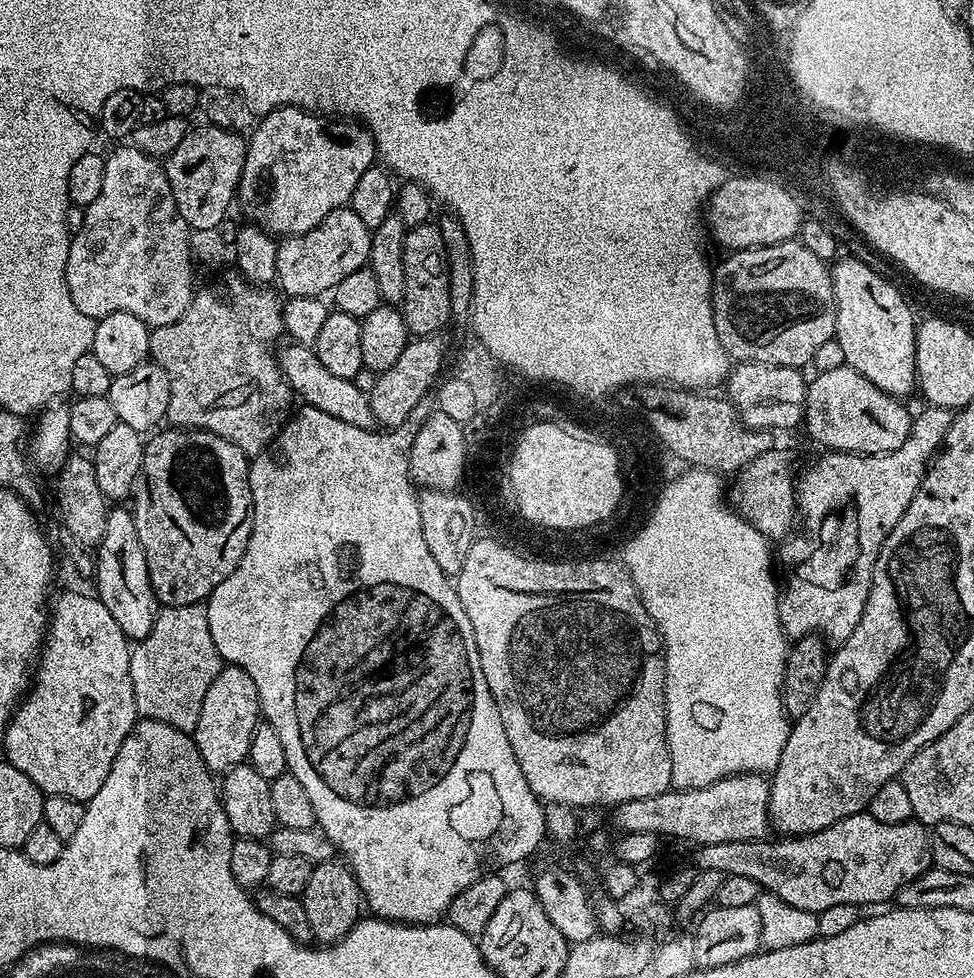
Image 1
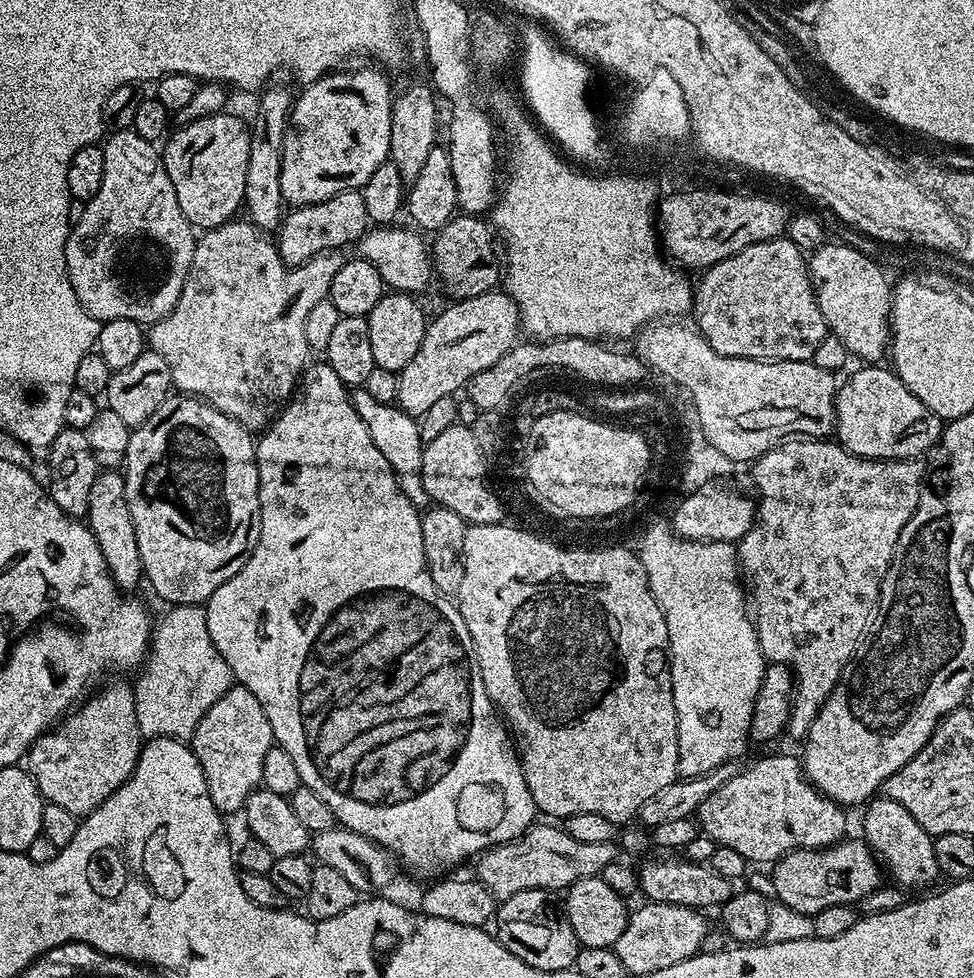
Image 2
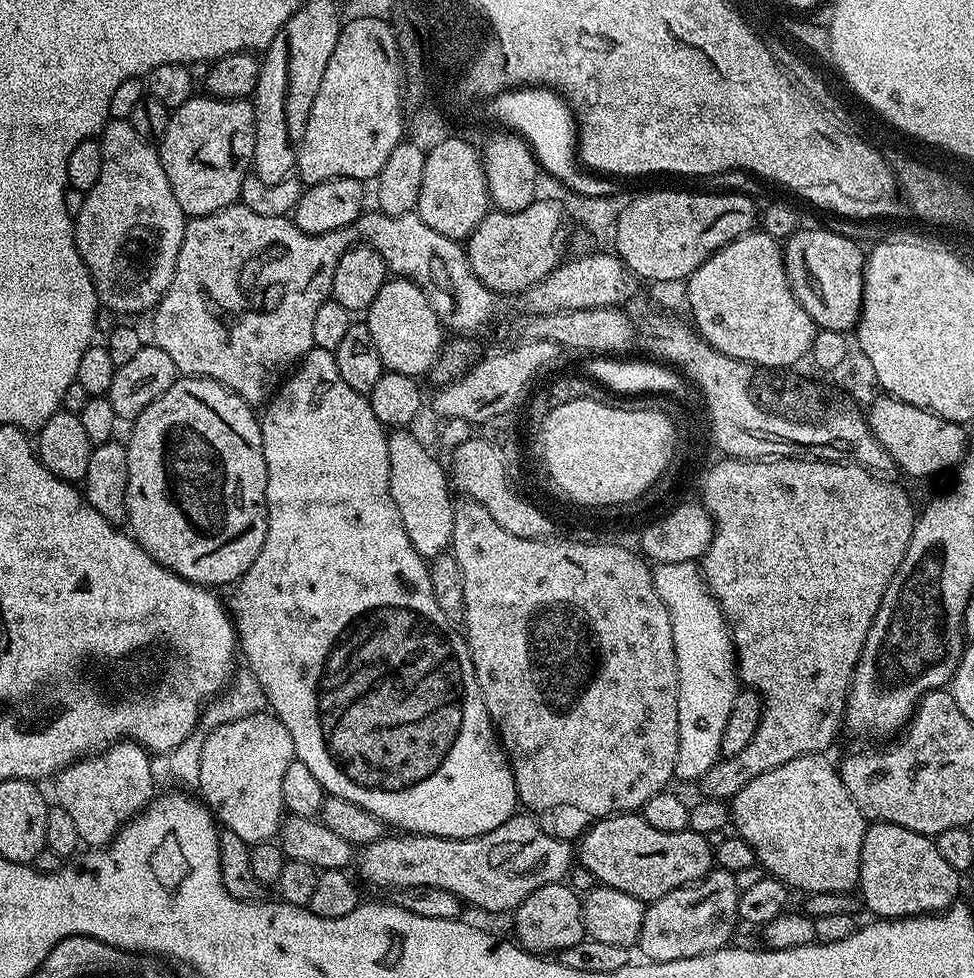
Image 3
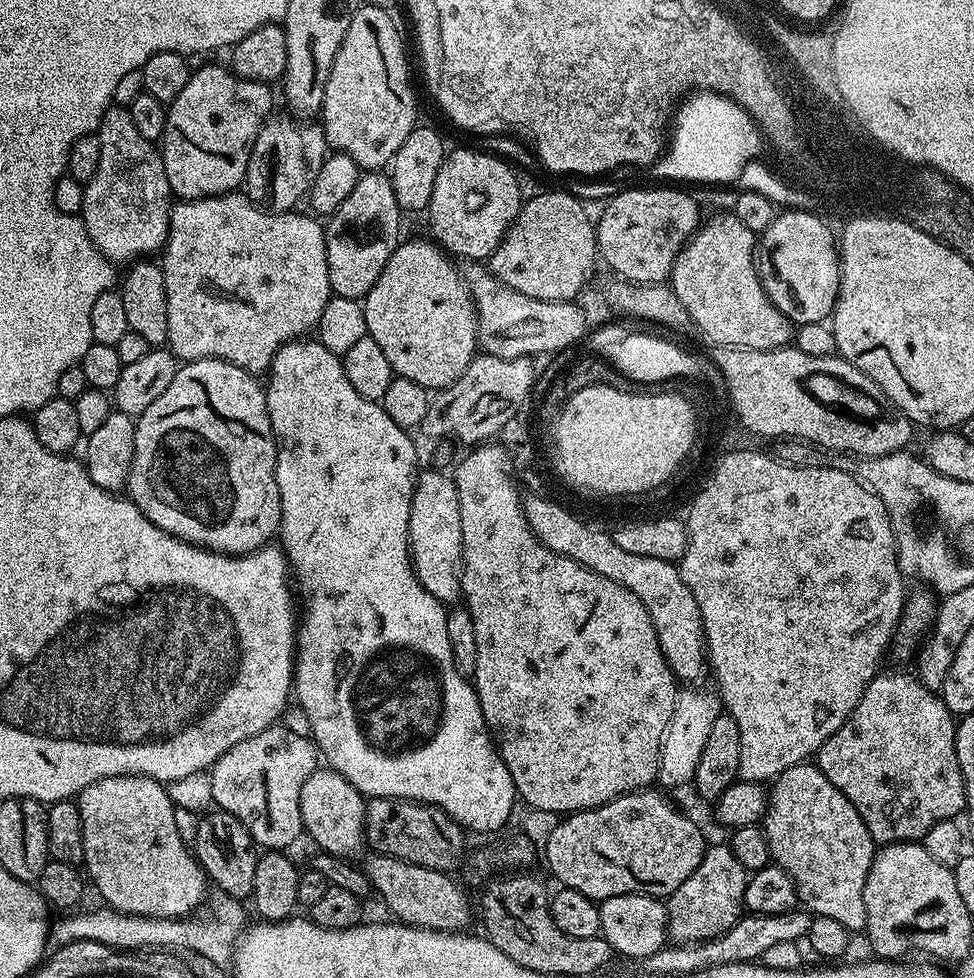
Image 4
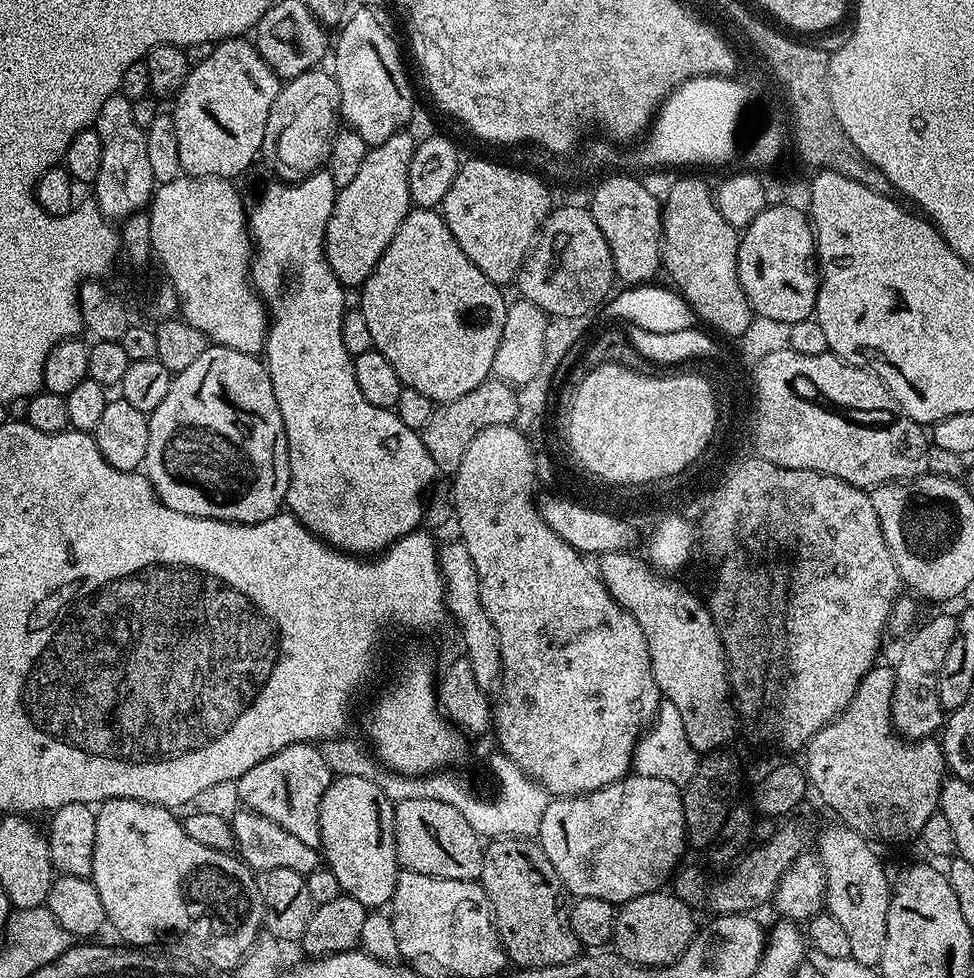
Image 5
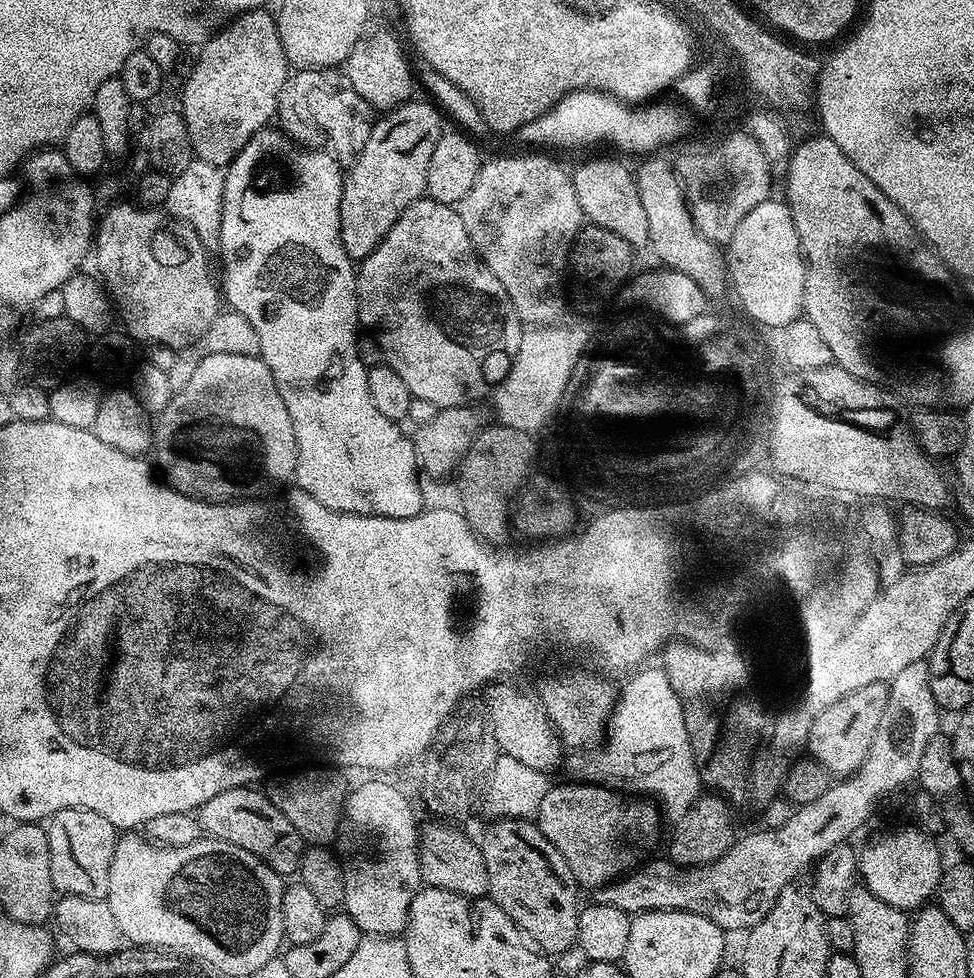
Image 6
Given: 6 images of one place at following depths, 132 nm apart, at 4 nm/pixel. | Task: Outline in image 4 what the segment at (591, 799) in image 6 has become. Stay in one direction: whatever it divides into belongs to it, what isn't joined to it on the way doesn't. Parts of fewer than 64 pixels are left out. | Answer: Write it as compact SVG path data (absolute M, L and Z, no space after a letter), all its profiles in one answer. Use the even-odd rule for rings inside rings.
M641 790L639 792L628 792L624 796L619 796L611 800L609 804L603 804L597 808L587 808L584 812L573 812L565 815L553 828L548 840L542 844L542 856L548 859L548 868L556 875L557 885L565 888L573 888L582 894L586 894L594 901L602 901L611 896L618 894L642 894L643 896L655 896L657 898L667 898L672 895L674 890L678 890L678 886L682 886L682 882L686 882L686 878L690 878L690 874L694 874L694 870L698 870L698 866L704 857L704 849L706 841L704 841L704 832L691 820L688 816L683 816L666 797L665 793L652 792L656 790Z

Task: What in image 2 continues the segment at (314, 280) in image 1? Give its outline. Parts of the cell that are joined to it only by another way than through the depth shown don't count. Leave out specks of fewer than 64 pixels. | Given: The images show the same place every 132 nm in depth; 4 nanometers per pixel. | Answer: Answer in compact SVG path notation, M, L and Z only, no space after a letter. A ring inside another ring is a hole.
M353 190L334 194L334 198L326 198L326 202L307 204L301 208L293 207L281 219L274 243L284 263L295 266L305 264L310 258L323 252L344 250L347 249L347 244L348 247L355 245L357 240L364 237L364 233L368 231L369 227L366 202L362 202L362 194L359 190Z

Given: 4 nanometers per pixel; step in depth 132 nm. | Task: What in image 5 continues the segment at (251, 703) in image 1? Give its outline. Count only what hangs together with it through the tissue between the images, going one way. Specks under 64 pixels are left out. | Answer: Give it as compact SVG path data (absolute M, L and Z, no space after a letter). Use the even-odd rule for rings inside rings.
M315 743L291 744L278 754L250 766L246 774L235 781L234 788L240 795L240 804L258 814L266 814L270 822L278 822L282 830L294 834L298 842L314 849L320 848L318 806L322 794L332 785L334 775L327 768L319 747Z

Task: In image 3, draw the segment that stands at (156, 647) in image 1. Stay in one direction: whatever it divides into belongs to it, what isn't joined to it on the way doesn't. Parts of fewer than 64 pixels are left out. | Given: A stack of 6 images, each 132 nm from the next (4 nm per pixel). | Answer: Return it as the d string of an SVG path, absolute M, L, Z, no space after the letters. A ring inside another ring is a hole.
M251 674L243 675L244 676L240 677L237 675L231 687L221 692L219 696L215 697L215 699L201 711L198 721L199 730L190 733L186 738L186 742L179 744L172 752L152 756L152 776L155 778L157 785L163 786L168 790L195 789L200 782L202 746L204 745L205 734L213 732L215 728L222 726L226 722L242 718L250 712L261 711L261 709L265 707L266 701L264 699L264 692L260 688L256 677Z

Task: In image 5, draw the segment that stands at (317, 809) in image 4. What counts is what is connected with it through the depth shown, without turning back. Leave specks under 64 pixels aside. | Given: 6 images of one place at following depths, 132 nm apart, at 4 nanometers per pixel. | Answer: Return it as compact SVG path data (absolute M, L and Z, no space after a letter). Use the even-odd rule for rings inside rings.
M337 776L326 794L322 794L322 802L318 806L318 826L323 863L334 874L334 878L338 878L341 893L358 898L358 902L369 910L383 909L391 901L396 879L402 871L396 860L396 809L392 800L374 782L358 777Z

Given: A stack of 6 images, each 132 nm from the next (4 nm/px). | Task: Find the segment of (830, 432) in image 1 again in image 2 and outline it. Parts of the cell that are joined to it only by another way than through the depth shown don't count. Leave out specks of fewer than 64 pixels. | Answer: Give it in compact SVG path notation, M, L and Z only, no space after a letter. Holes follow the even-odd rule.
M860 366L860 369L836 389L834 436L840 447L865 460L915 460L937 447L942 435L942 421L931 412L908 387L897 378L891 367Z

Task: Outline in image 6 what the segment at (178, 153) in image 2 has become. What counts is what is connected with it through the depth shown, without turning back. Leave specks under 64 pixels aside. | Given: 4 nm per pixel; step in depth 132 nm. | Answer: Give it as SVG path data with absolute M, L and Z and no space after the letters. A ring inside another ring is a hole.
M255 8L231 17L219 31L203 41L200 50L200 57L184 84L179 107L184 115L186 130L189 131L195 159L227 166L259 128L273 123L282 86L290 75L290 65L286 50L282 50L282 40L278 38L276 17L264 8Z

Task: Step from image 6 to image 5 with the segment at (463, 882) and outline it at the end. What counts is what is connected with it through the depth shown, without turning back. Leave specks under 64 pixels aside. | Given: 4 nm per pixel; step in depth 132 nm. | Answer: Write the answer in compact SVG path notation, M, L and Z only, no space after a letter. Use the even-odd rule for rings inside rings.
M417 798L397 803L395 809L396 860L403 871L430 874L430 878L479 880L485 845L454 806Z

